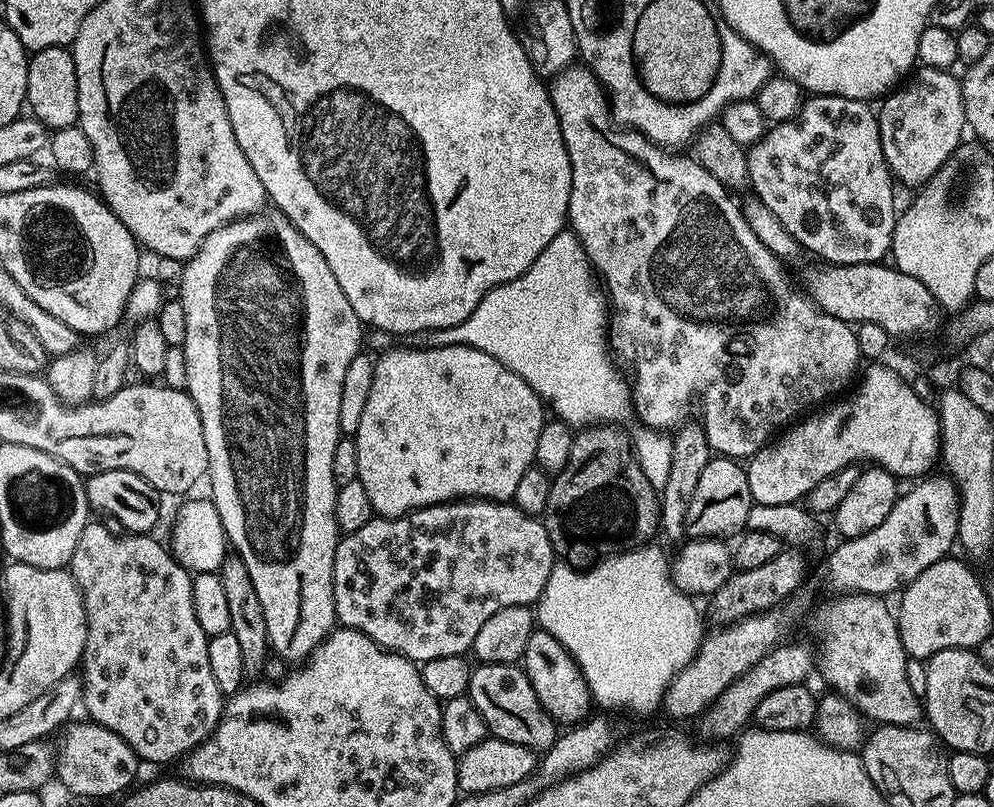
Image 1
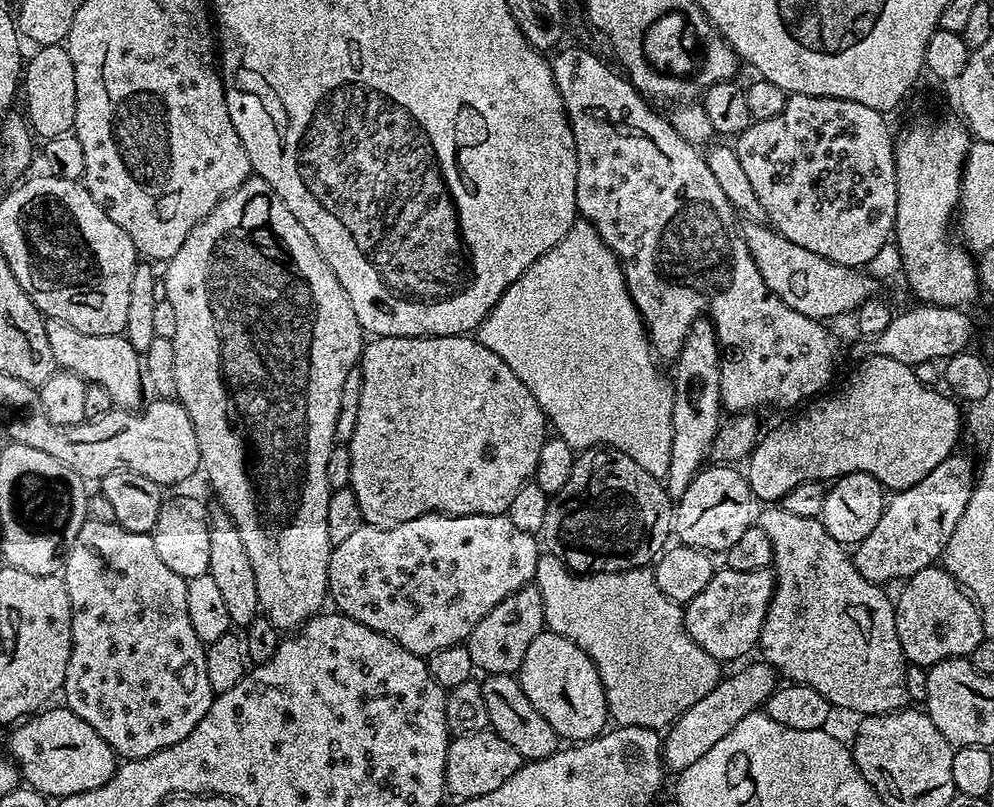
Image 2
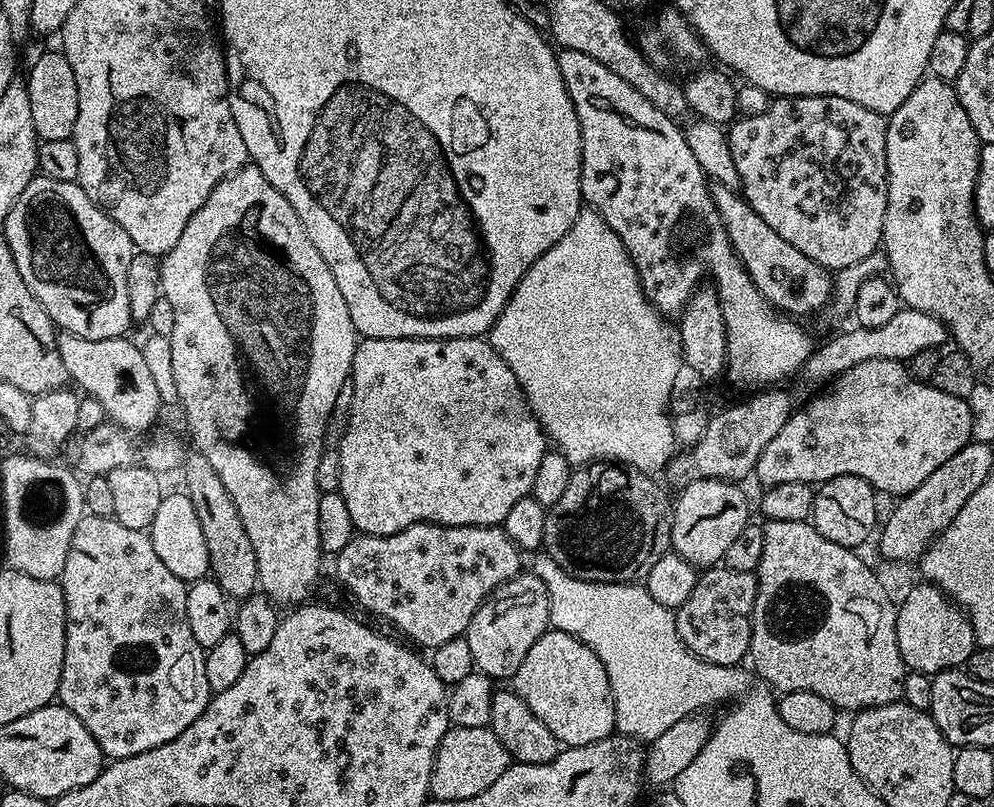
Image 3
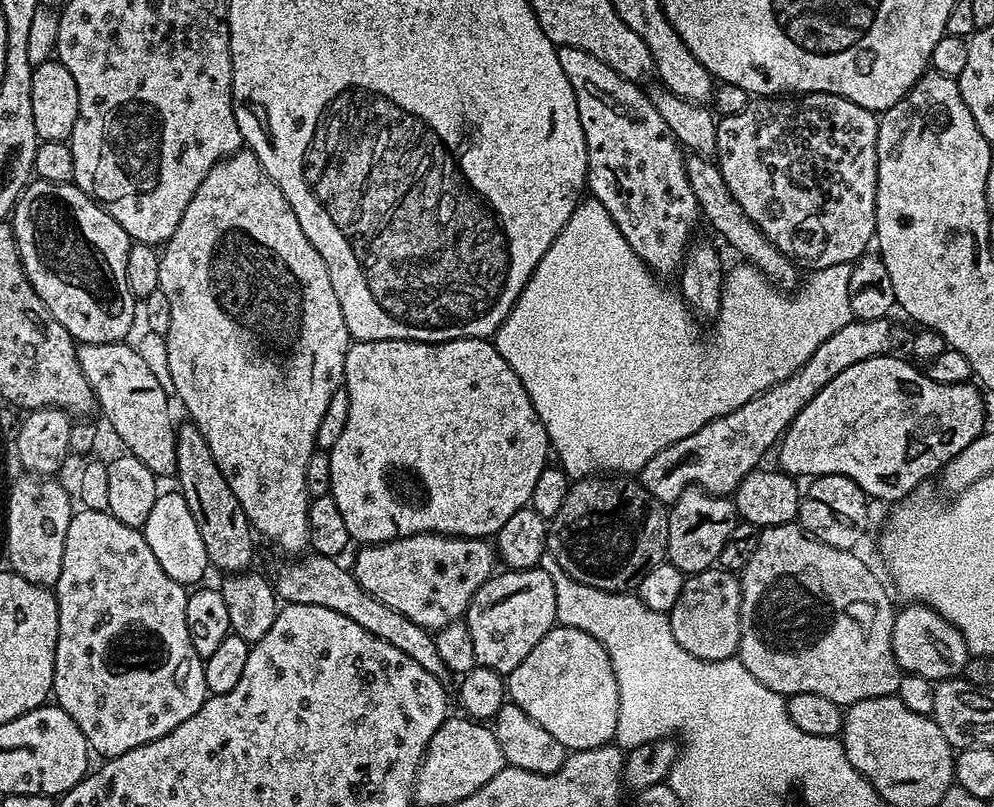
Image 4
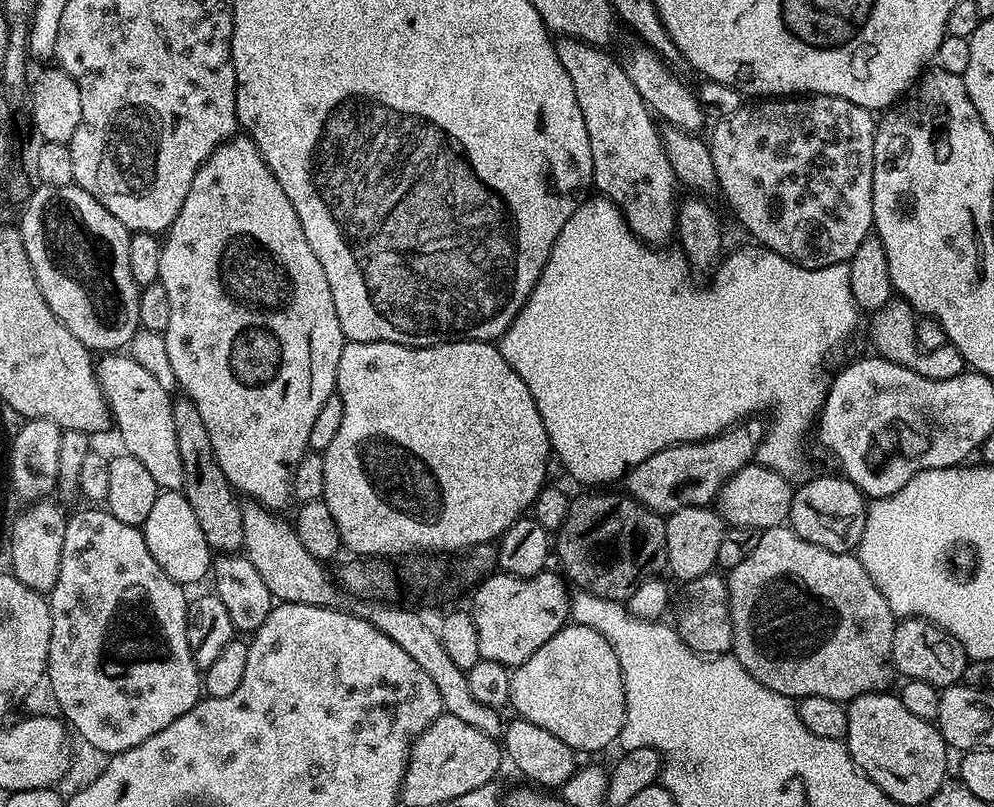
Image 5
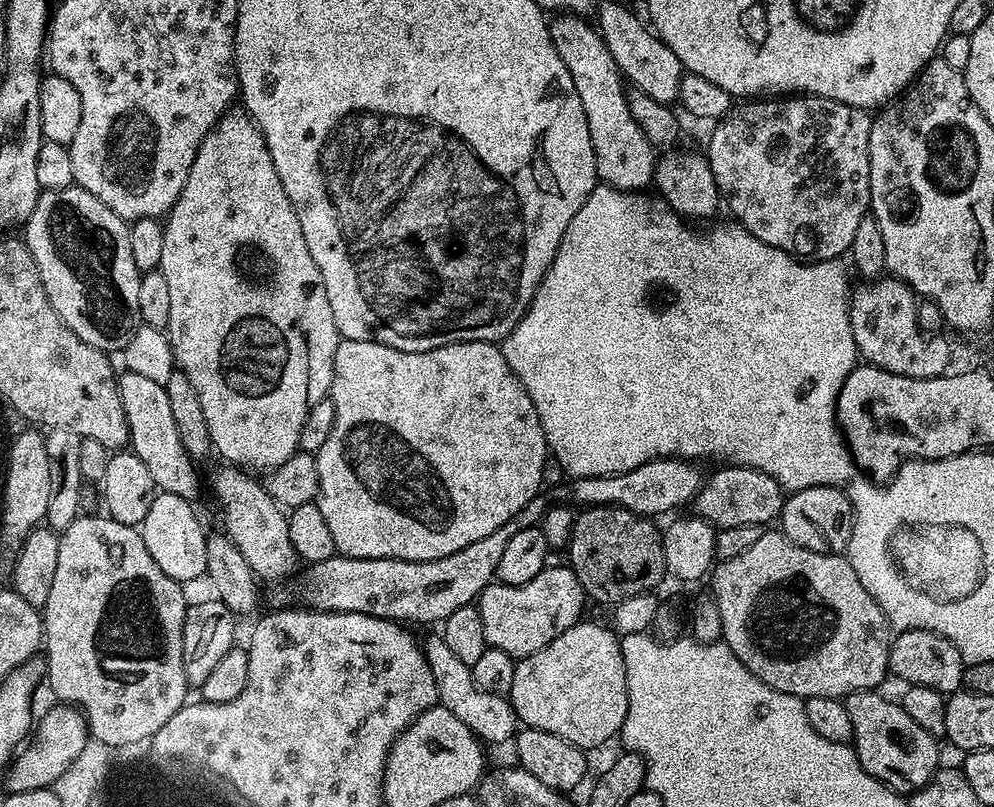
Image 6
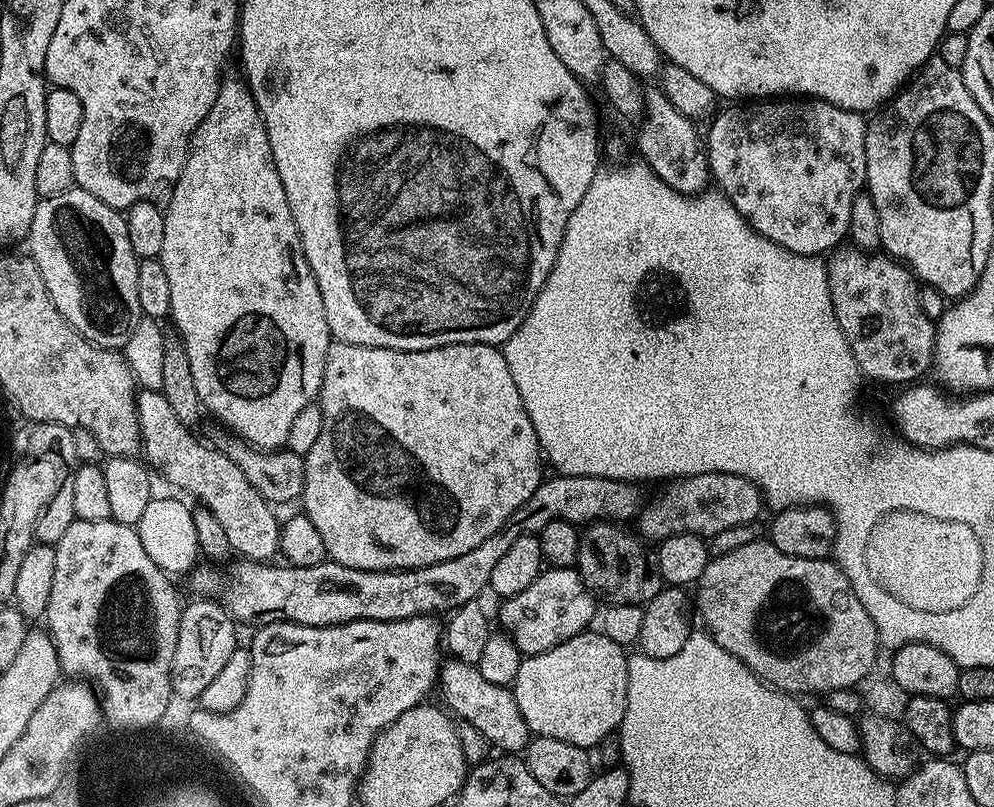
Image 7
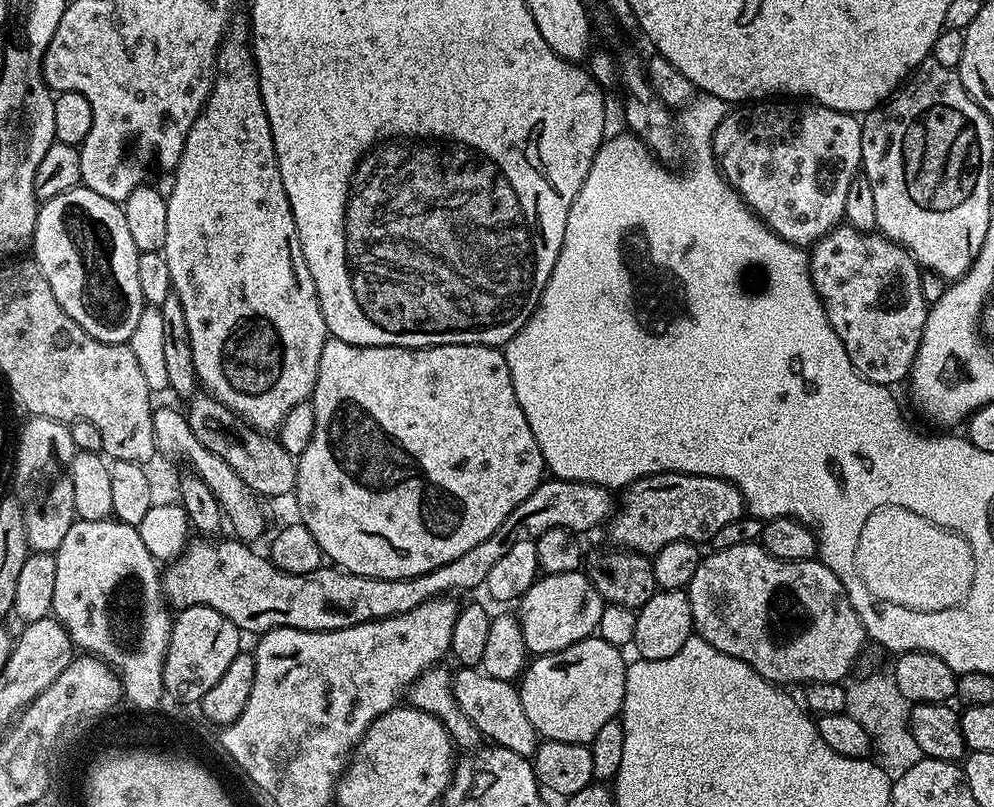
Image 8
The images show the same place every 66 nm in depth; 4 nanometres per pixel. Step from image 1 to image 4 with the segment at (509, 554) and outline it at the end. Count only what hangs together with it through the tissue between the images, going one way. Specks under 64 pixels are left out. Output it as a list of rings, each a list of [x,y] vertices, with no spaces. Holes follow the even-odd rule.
[[[424,532],[421,536],[404,536],[385,544],[370,544],[359,551],[350,563],[350,571],[358,586],[378,598],[378,602],[390,606],[390,610],[398,610],[398,614],[404,614],[410,622],[427,630],[439,630],[461,619],[467,613],[474,594],[498,568],[495,547],[487,539],[471,536],[436,536]]]

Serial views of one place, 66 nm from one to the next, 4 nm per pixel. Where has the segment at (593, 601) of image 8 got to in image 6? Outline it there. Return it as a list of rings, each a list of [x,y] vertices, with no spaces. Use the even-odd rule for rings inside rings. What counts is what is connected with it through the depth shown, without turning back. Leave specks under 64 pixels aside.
[[[545,566],[522,586],[493,582],[480,591],[478,607],[482,614],[482,634],[486,634],[488,647],[502,650],[513,658],[529,656],[558,638],[562,630],[570,630],[570,626],[580,623],[586,605],[582,582],[578,582],[571,568],[552,567]]]

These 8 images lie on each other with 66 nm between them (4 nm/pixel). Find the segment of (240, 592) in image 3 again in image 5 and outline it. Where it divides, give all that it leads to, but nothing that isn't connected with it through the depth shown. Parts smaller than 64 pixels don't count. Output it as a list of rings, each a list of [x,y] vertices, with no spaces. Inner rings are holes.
[[[187,398],[173,399],[172,413],[174,434],[178,438],[178,458],[182,458],[182,491],[190,502],[190,510],[194,510],[194,518],[198,518],[198,526],[202,526],[202,534],[206,534],[206,542],[213,553],[239,553],[244,547],[242,506],[236,502],[237,493],[229,484],[226,474],[222,474],[218,458],[214,458],[214,446],[210,446],[210,433],[202,422],[202,414],[198,414],[198,406],[194,406],[194,402]]]

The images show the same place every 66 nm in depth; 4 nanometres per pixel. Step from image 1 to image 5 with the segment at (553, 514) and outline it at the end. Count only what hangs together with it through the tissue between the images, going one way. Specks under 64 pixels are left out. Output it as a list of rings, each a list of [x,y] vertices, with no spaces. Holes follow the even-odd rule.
[[[600,490],[597,496],[580,496],[577,500],[575,497],[569,503],[566,518],[554,536],[554,556],[564,567],[563,575],[576,583],[579,591],[627,602],[638,586],[665,571],[665,517],[630,495],[608,491],[612,490]]]

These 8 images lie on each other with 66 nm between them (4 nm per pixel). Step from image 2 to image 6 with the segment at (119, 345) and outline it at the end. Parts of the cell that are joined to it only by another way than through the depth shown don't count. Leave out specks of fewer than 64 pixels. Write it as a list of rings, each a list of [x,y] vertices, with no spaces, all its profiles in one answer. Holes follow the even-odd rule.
[[[127,370],[119,373],[118,383],[122,410],[128,423],[131,452],[142,458],[159,491],[178,494],[182,498],[195,501],[200,492],[200,476],[196,473],[197,465],[182,446],[178,426],[174,426],[174,414],[170,410],[170,398],[166,398],[164,385]]]

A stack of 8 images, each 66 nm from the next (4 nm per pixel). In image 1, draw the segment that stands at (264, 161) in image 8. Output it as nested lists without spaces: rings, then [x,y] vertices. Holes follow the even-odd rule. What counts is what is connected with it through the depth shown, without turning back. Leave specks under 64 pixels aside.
[[[278,210],[272,212],[257,211],[255,214],[236,218],[221,225],[211,232],[200,244],[200,248],[183,265],[184,273],[180,276],[180,293],[178,299],[185,311],[185,340],[183,342],[186,358],[186,382],[184,388],[188,397],[194,402],[202,418],[202,430],[206,438],[208,455],[207,483],[212,483],[210,499],[222,518],[224,534],[231,547],[236,547],[238,558],[246,562],[250,578],[254,582],[254,594],[262,602],[262,614],[266,614],[268,642],[273,653],[284,660],[301,661],[306,658],[337,627],[336,607],[334,606],[334,554],[338,543],[336,526],[336,494],[338,485],[334,478],[334,446],[341,440],[338,426],[338,405],[342,402],[342,378],[346,378],[346,369],[356,356],[361,355],[360,331],[362,325],[350,298],[342,294],[334,270],[326,266],[326,258],[292,225],[290,218]]]

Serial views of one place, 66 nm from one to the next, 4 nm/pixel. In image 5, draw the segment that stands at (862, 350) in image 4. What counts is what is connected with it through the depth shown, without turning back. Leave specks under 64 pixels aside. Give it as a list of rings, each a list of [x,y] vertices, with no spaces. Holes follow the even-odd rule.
[[[749,418],[739,424],[725,427],[718,436],[696,440],[693,444],[672,444],[669,448],[650,454],[646,462],[638,462],[623,477],[627,495],[642,506],[661,514],[671,514],[689,506],[708,506],[731,476],[738,474],[747,464],[753,463],[756,447],[764,441],[765,421]]]

